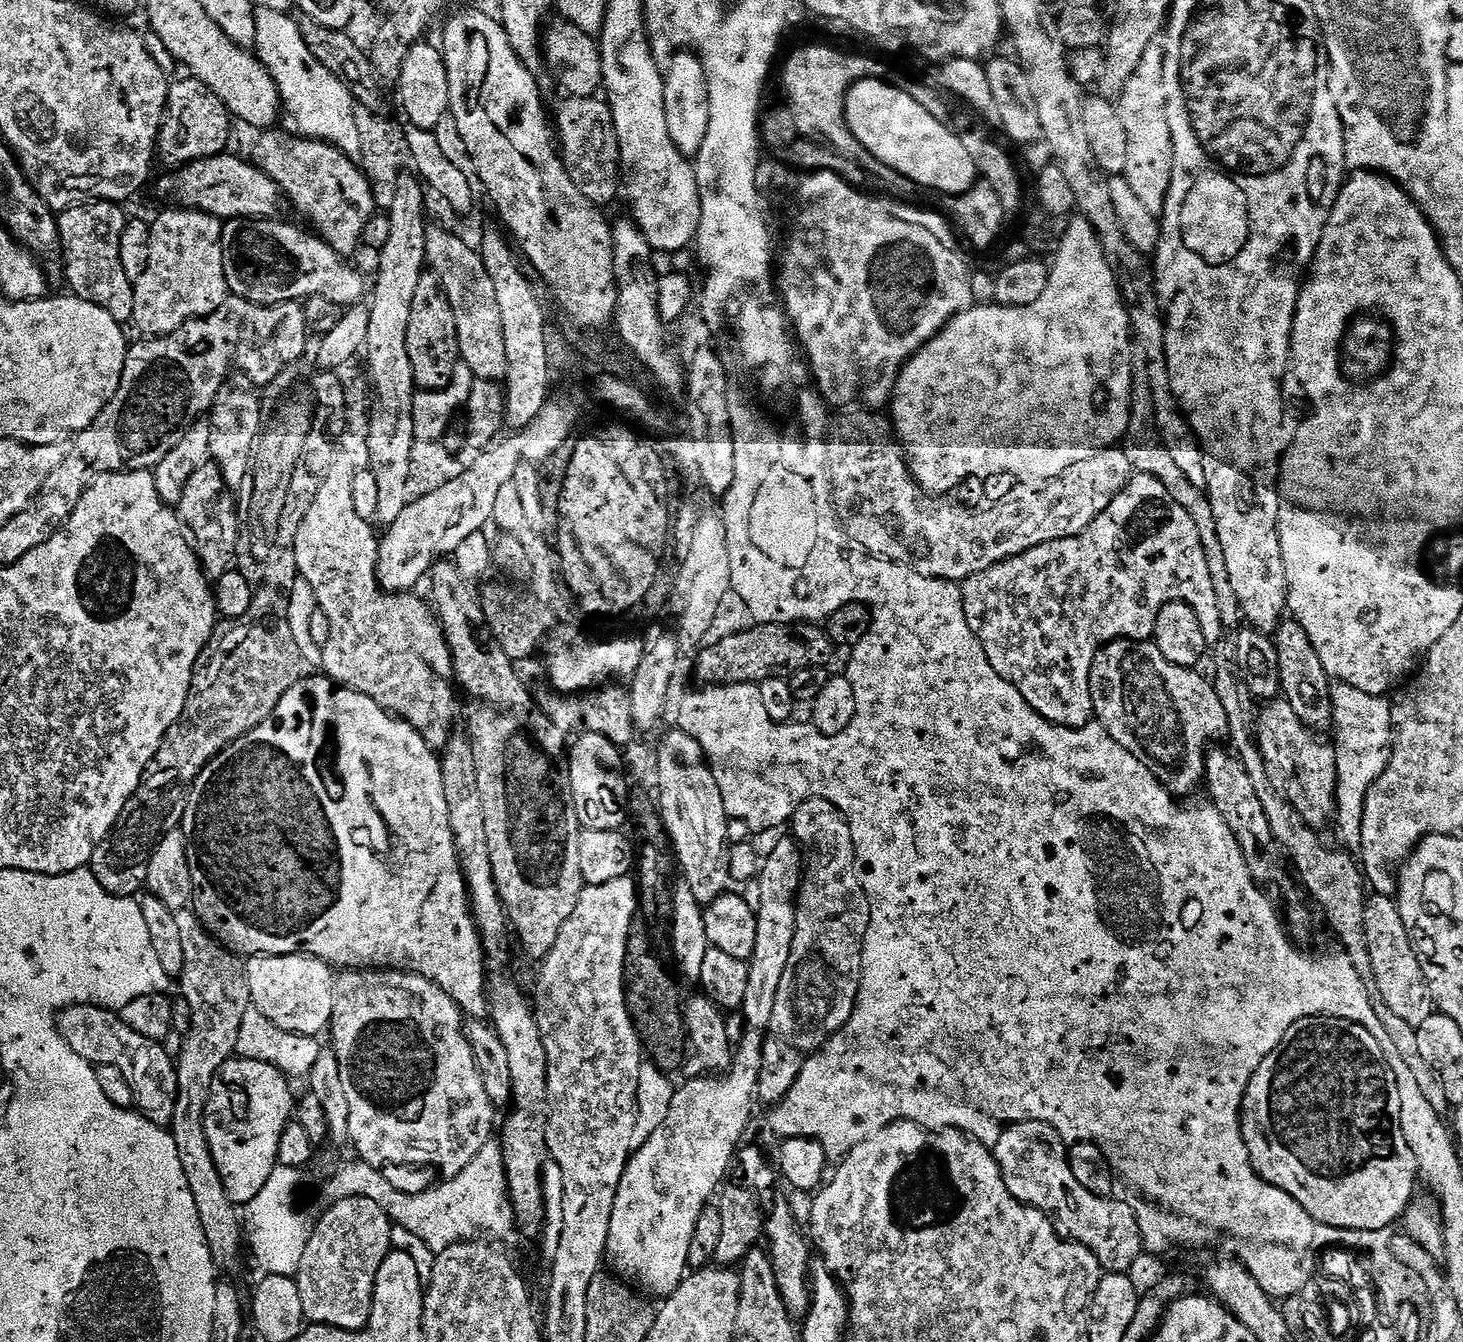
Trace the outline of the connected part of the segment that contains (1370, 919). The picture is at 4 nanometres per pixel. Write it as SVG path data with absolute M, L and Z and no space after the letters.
M1369 895L1365 899L1366 906L1366 942L1370 946L1370 962L1374 966L1374 978L1378 978L1378 987L1382 989L1382 996L1394 1014L1402 1018L1419 1022L1424 1019L1426 1009L1424 1009L1424 996L1429 995L1428 979L1424 976L1424 971L1420 965L1420 959L1416 953L1416 945L1411 936L1408 935L1406 926L1400 917L1400 905L1395 899L1379 895Z

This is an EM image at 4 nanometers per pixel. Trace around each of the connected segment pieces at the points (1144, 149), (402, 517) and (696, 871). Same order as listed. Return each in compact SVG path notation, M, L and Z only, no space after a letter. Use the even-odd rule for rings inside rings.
M1141 67L1135 76L1126 81L1118 97L1118 107L1122 126L1126 126L1128 149L1126 150L1126 170L1122 174L1130 182L1130 190L1150 210L1159 217L1164 211L1166 194L1172 181L1172 135L1168 125L1170 94L1164 88L1161 69Z
M496 446L484 450L476 461L472 479L480 494L463 494L454 486L440 486L405 506L398 518L385 529L379 539L379 554L376 562L376 580L386 592L404 592L415 589L420 578L431 571L439 558L446 558L457 550L460 543L471 533L483 529L492 520L494 500L501 488L511 483L520 455L512 448ZM468 504L473 512L459 512L456 506Z
M673 730L666 733L655 747L661 790L659 810L664 831L667 832L675 863L680 863L683 883L688 884L694 898L706 906L726 888L724 872L726 876L730 868L730 817L709 761L705 760L702 746L693 736Z

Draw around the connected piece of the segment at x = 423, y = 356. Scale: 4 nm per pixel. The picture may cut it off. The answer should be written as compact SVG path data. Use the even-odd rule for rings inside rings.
M424 274L414 293L413 308L410 310L411 324L406 338L406 350L413 366L415 379L421 385L428 386L431 380L439 376L448 376L458 368L458 338L454 326L454 314L448 305L440 281L435 275Z

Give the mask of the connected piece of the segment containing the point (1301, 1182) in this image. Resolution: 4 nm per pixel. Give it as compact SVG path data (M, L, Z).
M1315 1014L1308 1024L1301 1023L1298 1030L1293 1030L1284 1037L1284 1041L1270 1053L1258 1070L1252 1075L1248 1089L1244 1092L1244 1101L1240 1107L1240 1129L1246 1142L1246 1150L1250 1154L1250 1162L1254 1170L1264 1180L1277 1184L1289 1192L1301 1206L1318 1220L1333 1224L1335 1228L1351 1228L1353 1230L1373 1230L1384 1228L1401 1219L1405 1208L1412 1202L1418 1180L1418 1165L1411 1146L1406 1142L1406 1134L1402 1134L1401 1099L1398 1098L1398 1082L1395 1080L1393 1061L1384 1057L1385 1041L1379 1040L1377 1033L1366 1025L1355 1024L1351 1018L1340 1014Z

